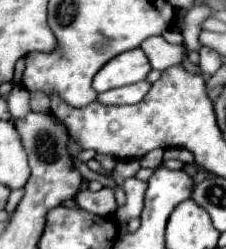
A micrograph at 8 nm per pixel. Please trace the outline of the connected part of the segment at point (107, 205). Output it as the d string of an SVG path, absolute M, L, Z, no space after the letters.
M104 187L98 193L92 191L80 191L74 201L88 213L106 217L106 215L114 215L116 211L116 201L114 201L114 189Z

